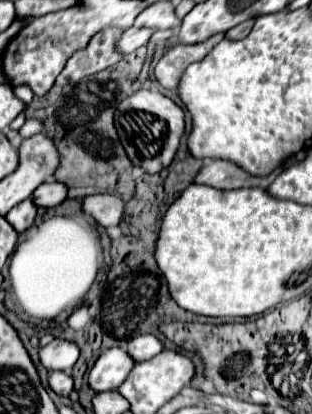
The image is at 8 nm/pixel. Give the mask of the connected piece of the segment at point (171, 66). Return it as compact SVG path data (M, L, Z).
M213 34L211 38L207 38L205 42L199 44L175 44L169 50L165 50L165 54L161 56L161 60L155 66L155 78L163 88L175 90L183 70L191 64L191 62L199 62L203 60L213 46L217 46L217 42L223 38L225 34Z

